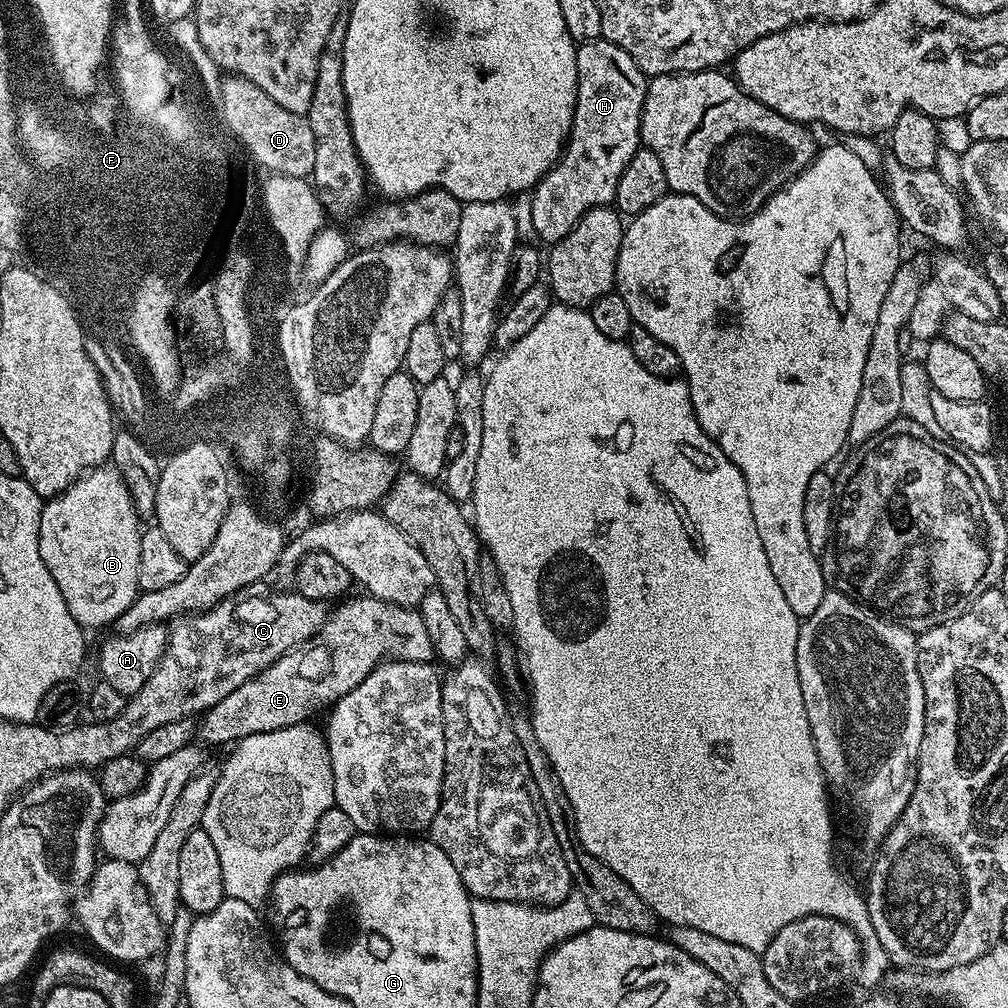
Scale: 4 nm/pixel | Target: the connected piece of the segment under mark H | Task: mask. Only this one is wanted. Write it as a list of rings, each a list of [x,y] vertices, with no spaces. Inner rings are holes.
[[[606,39],[591,40],[585,44],[579,45],[576,50],[576,109],[574,110],[574,118],[572,119],[572,130],[568,134],[568,143],[565,144],[563,152],[560,154],[559,160],[552,165],[542,179],[531,189],[532,205],[530,206],[530,218],[534,218],[534,230],[536,231],[535,239],[545,240],[548,246],[558,243],[562,238],[566,238],[566,234],[570,234],[570,230],[574,230],[574,226],[580,219],[586,215],[591,208],[603,208],[611,205],[616,198],[618,190],[618,178],[622,178],[622,170],[626,170],[626,162],[630,162],[630,158],[634,158],[634,154],[642,147],[640,138],[640,119],[642,118],[642,110],[644,109],[644,99],[648,93],[648,80],[644,72],[634,62],[634,58],[630,58],[630,54],[626,54],[626,50],[622,50],[618,46],[614,46],[614,42]]]

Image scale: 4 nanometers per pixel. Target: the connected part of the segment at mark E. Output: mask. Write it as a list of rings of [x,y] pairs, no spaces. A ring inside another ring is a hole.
[[[361,594],[357,600],[345,599],[306,642],[291,648],[266,670],[242,682],[198,720],[198,736],[208,744],[235,745],[250,734],[266,734],[286,726],[305,723],[315,708],[331,706],[341,700],[366,674],[385,660],[427,661],[433,655],[426,626],[416,608],[387,604],[376,596]]]

